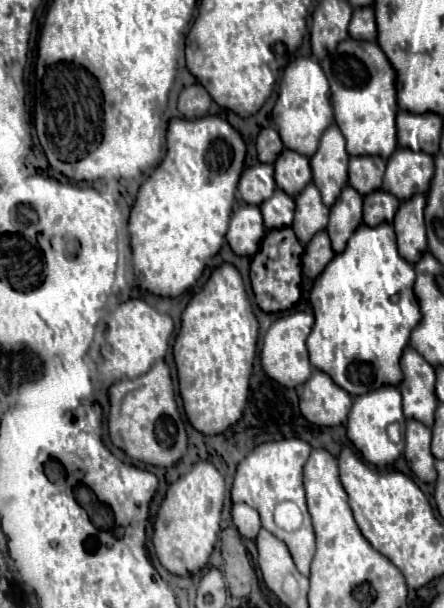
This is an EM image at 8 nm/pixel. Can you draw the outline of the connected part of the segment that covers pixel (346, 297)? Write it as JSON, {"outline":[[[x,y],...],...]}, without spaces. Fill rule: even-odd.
{"outline":[[[388,222],[380,226],[360,226],[356,234],[348,240],[348,246],[342,254],[336,254],[332,262],[324,268],[324,274],[316,278],[310,302],[314,308],[316,324],[306,340],[310,362],[314,368],[324,370],[336,386],[348,390],[348,394],[368,394],[368,390],[378,390],[380,386],[398,386],[402,382],[400,356],[408,346],[410,332],[418,326],[422,314],[418,300],[412,292],[414,284],[414,266],[400,258],[396,248],[396,234]],[[392,294],[400,294],[398,302],[390,302]]]}

